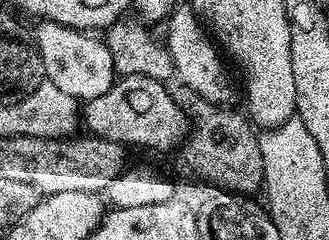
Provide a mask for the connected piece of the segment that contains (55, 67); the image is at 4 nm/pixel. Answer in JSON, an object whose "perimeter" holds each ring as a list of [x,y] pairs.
{"perimeter":[[[40,20],[33,31],[33,38],[41,54],[41,62],[45,68],[45,79],[50,81],[68,96],[79,102],[87,102],[104,96],[114,86],[118,73],[111,50],[103,39],[96,39],[93,33],[73,30],[71,26],[60,25],[59,22]]]}

